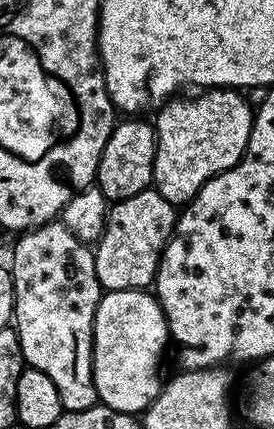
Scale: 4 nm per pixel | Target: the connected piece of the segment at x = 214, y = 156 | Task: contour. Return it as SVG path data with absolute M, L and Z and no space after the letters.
M209 88L163 104L154 116L156 157L152 183L156 192L177 206L194 199L210 178L230 170L244 157L253 115L249 97L235 88Z

